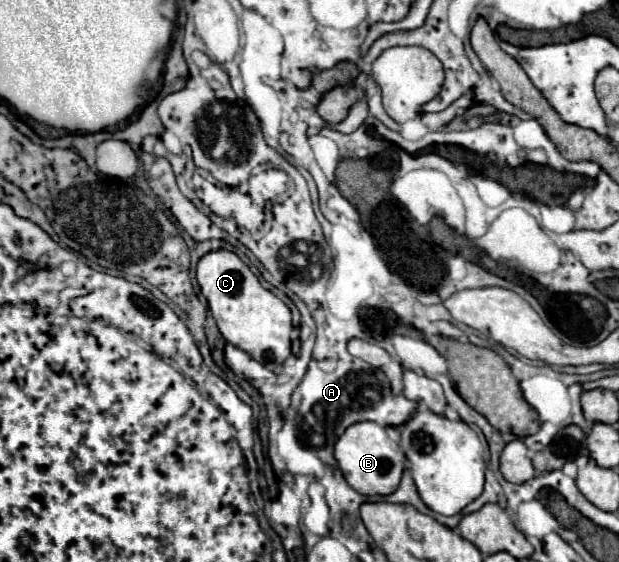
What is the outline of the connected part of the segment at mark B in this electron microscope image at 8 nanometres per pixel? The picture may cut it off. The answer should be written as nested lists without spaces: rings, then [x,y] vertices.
[[[371,422],[353,424],[351,428],[347,428],[347,432],[335,444],[335,460],[347,484],[363,496],[373,496],[373,494],[387,496],[395,492],[403,476],[405,462],[407,462],[403,450],[399,448],[397,442],[393,442],[387,436],[385,428],[379,424],[371,424]]]

